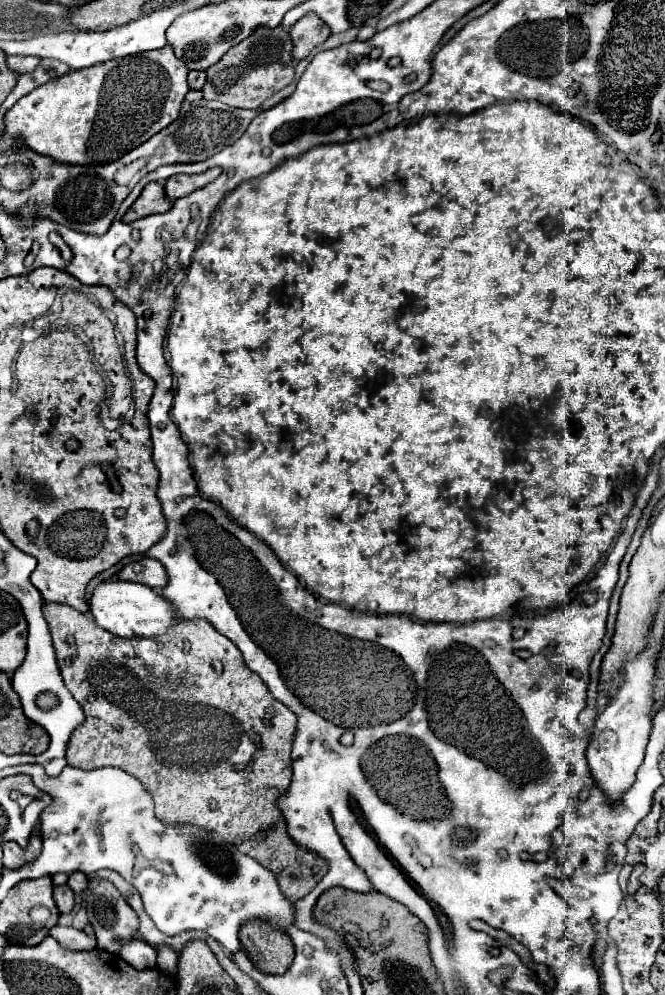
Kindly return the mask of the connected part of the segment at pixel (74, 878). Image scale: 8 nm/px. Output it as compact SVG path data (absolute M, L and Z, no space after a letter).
M76 871L76 873L72 873L72 875L70 875L68 885L70 885L70 889L72 889L74 893L80 893L80 891L84 891L84 889L88 887L88 877L86 877L84 873Z

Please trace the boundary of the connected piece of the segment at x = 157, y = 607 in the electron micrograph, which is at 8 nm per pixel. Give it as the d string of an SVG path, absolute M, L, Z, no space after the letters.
M132 581L100 583L92 591L88 605L90 605L90 613L96 621L96 625L118 637L152 637L152 635L156 637L156 635L164 633L178 619L170 607L170 603L162 595L158 595L154 589L150 589L142 583L132 583Z

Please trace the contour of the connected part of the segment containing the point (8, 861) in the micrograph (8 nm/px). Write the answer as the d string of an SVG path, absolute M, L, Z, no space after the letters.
M34 829L26 847L20 847L18 843L12 843L12 841L4 843L2 847L4 847L4 867L6 869L18 869L18 867L30 863L32 859L36 859L40 855L40 851L42 851L42 837Z

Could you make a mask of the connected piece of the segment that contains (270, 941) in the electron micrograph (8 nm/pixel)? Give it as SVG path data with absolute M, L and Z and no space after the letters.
M252 919L240 927L240 943L252 963L272 975L282 975L294 959L294 943L264 919Z

